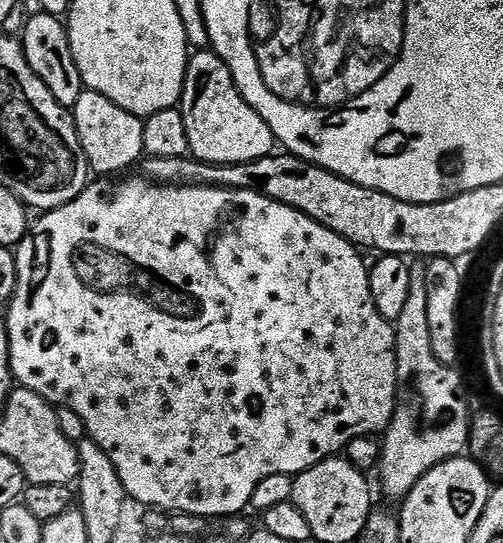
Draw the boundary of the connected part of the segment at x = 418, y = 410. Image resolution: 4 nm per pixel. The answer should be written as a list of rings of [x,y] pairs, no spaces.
[[[423,269],[412,270],[410,296],[402,316],[394,323],[396,331],[396,411],[382,435],[380,486],[395,500],[403,500],[438,464],[461,457],[468,444],[470,405],[464,399],[464,382],[455,369],[442,365],[430,344],[428,280]]]

